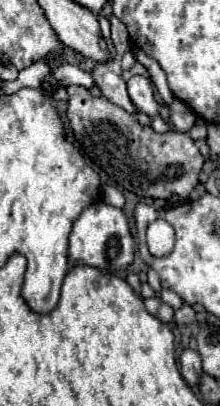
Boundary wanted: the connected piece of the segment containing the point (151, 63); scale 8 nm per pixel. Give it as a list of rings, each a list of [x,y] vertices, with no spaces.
[[[135,49],[134,56],[136,61],[141,63],[148,70],[159,96],[166,104],[171,104],[176,97],[170,91],[166,75],[160,65],[158,65],[154,59],[148,57],[141,49]]]

